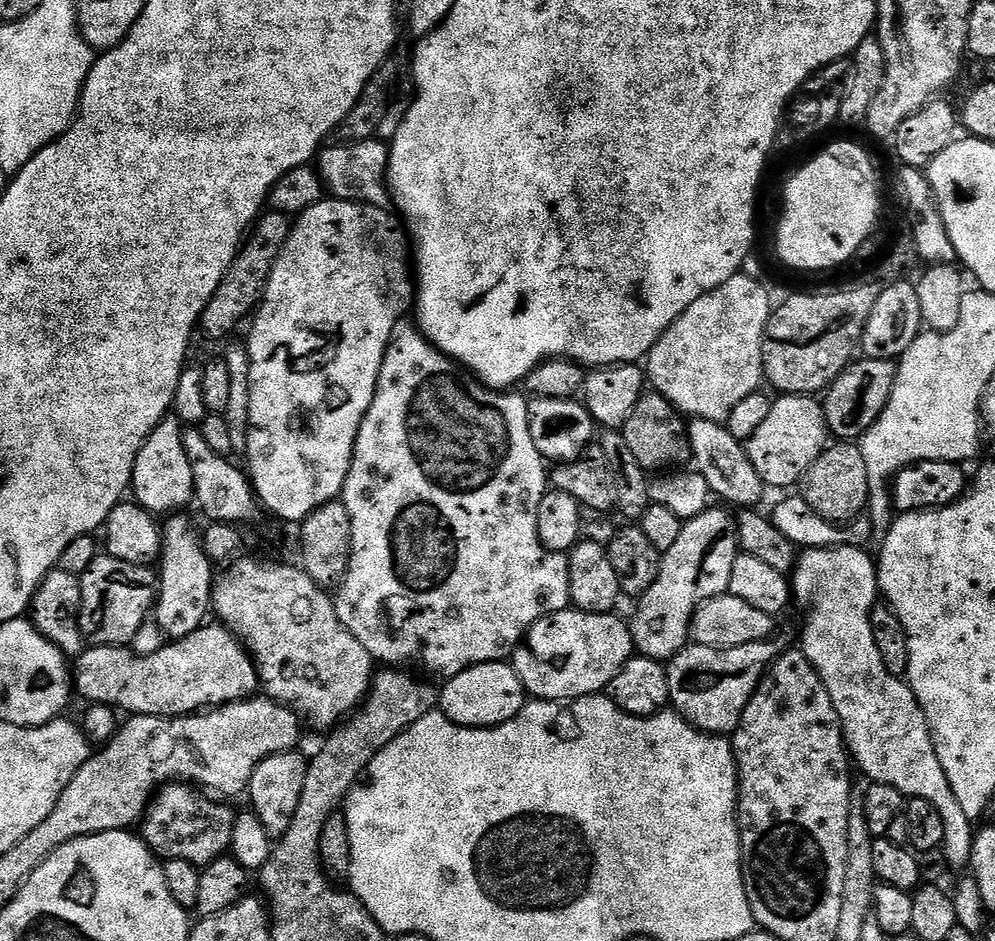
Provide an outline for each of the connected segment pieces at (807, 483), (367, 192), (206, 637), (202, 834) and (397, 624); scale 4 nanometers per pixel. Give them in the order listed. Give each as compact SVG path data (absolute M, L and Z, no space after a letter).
M836 442L825 448L824 453L812 463L810 470L806 470L798 485L799 495L822 518L837 526L856 520L867 509L869 490L870 478L866 474L866 462L856 442Z
M379 138L354 142L340 142L337 148L321 147L314 160L327 195L333 200L349 200L355 204L369 204L375 208L388 208L392 194L388 187L389 145Z
M219 622L205 623L194 634L165 643L149 656L138 656L131 647L118 644L85 647L82 655L75 657L71 674L79 699L134 716L190 716L255 697L261 687L247 648Z
M187 782L165 784L152 797L144 819L138 825L138 835L157 857L164 860L182 860L197 866L213 864L231 849L237 817L235 811L231 812L219 802L224 803Z
M405 318L400 320L394 326L394 330L390 334L390 342L386 346L386 354L382 358L382 370L378 374L376 393L370 402L370 410L366 410L366 414L362 418L362 426L358 430L358 438L352 451L350 470L346 474L342 502L350 514L350 522L352 523L352 557L348 563L348 572L344 575L344 583L339 585L334 592L336 613L342 622L342 626L346 626L346 630L350 630L350 634L354 634L354 638L358 638L358 642L362 642L362 646L366 646L366 650L372 655L373 661L380 663L381 660L381 665L384 666L412 666L408 664L421 664L426 671L433 672L434 675L440 676L439 678L457 676L458 674L462 674L462 670L466 670L475 664L485 664L486 662L494 662L495 660L501 662L507 661L515 653L516 649L520 647L522 641L527 637L528 631L543 616L548 616L552 612L563 612L569 607L571 601L570 570L568 569L569 557L565 553L552 552L549 548L544 547L544 543L538 538L538 526L536 525L535 519L530 518L528 488L547 489L550 484L550 472L548 468L544 469L546 467L546 461L540 456L538 450L534 448L534 441L530 436L528 403L529 401L519 391L489 388L481 380L476 379L467 368L457 364L455 360L451 360L444 352L439 352L424 337L423 332L420 331L419 327L411 319Z

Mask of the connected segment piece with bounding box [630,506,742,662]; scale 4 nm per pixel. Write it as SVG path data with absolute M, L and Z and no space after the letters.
M709 506L692 519L683 521L683 528L674 544L662 552L658 578L644 596L639 597L636 617L630 620L632 646L639 655L667 662L688 647L692 640L692 619L700 607L710 598L722 596L728 592L730 574L734 571L736 557L741 555L737 536L737 517L727 507Z

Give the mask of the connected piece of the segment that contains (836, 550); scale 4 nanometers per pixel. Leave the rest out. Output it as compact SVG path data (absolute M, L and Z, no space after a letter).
M851 547L809 548L799 553L790 576L790 587L795 603L808 604L812 611L812 617L804 628L802 651L814 670L818 670L834 702L840 729L844 732L844 742L855 767L860 767L869 776L869 781L894 786L894 790L906 798L930 802L938 814L942 814L942 847L949 869L967 869L972 863L974 821L962 814L962 806L958 806L958 798L954 798L954 790L950 790L946 770L942 770L942 762L938 762L938 754L934 750L932 730L915 694L901 677L886 670L886 662L882 662L882 654L878 654L878 642L874 642L874 630L870 630L870 614L878 602L878 564L866 553L864 548Z

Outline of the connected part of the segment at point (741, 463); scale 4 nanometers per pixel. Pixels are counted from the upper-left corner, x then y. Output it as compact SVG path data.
M692 418L687 421L686 427L689 445L692 447L691 463L708 483L711 495L725 505L737 504L736 508L740 510L755 509L756 503L766 493L766 485L758 470L754 470L754 462L750 462L747 447L718 421Z

